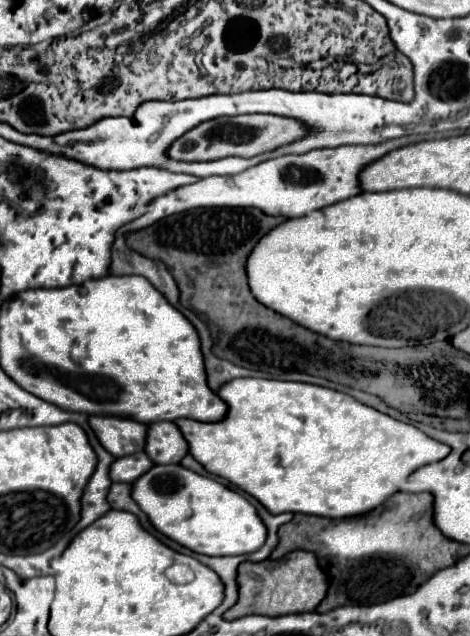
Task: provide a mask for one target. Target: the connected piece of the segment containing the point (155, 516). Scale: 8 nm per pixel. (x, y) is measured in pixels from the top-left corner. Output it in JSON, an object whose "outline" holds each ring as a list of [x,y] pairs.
{"outline":[[[181,464],[171,466],[153,466],[153,472],[147,472],[133,484],[133,500],[137,500],[139,508],[149,516],[151,524],[171,540],[179,542],[181,546],[207,556],[235,556],[235,554],[251,554],[259,550],[265,544],[267,528],[263,520],[259,518],[255,506],[241,494],[233,492],[231,488],[219,484],[217,480],[211,480],[207,476],[201,476],[193,470],[183,468]]]}

